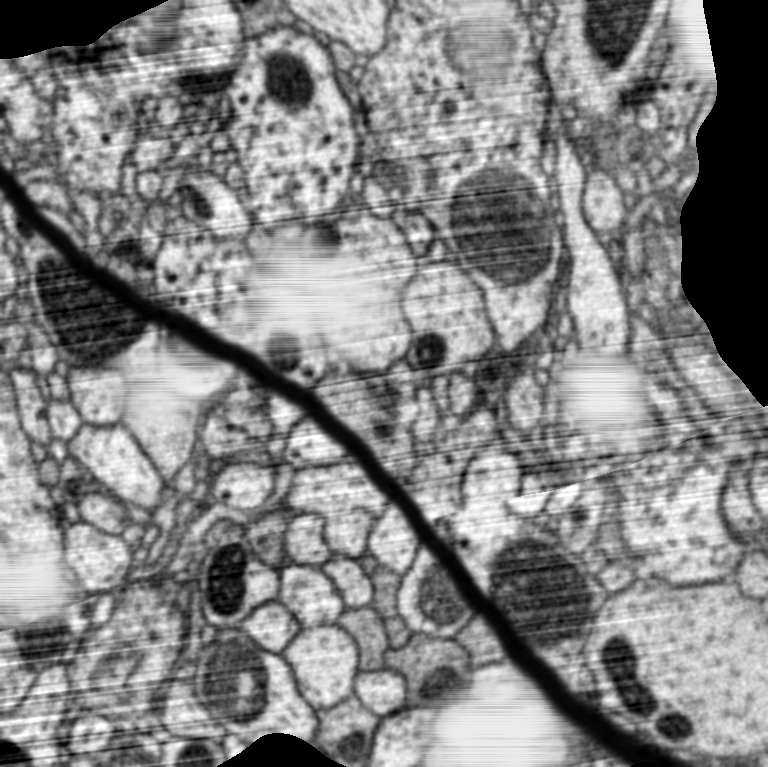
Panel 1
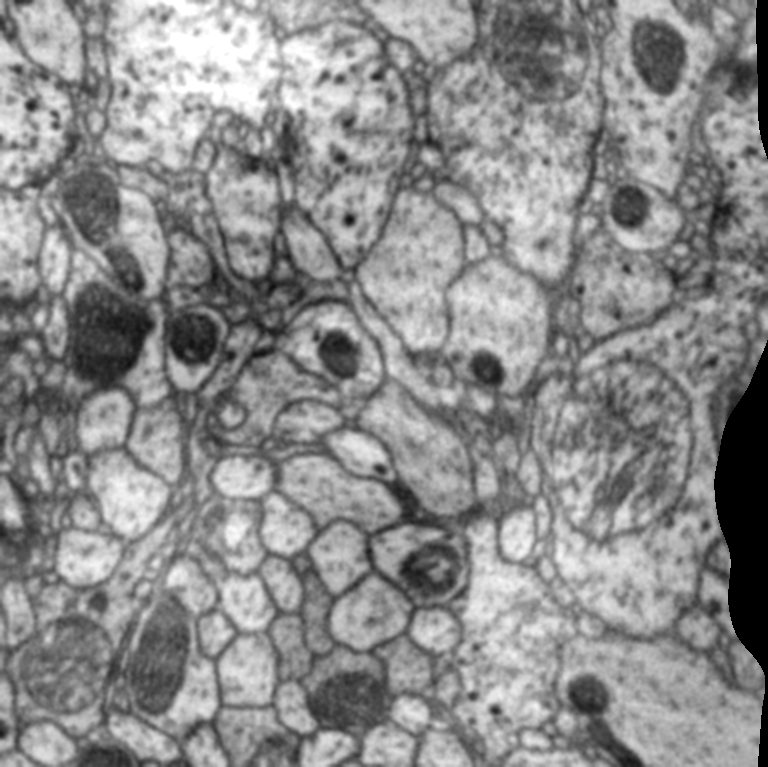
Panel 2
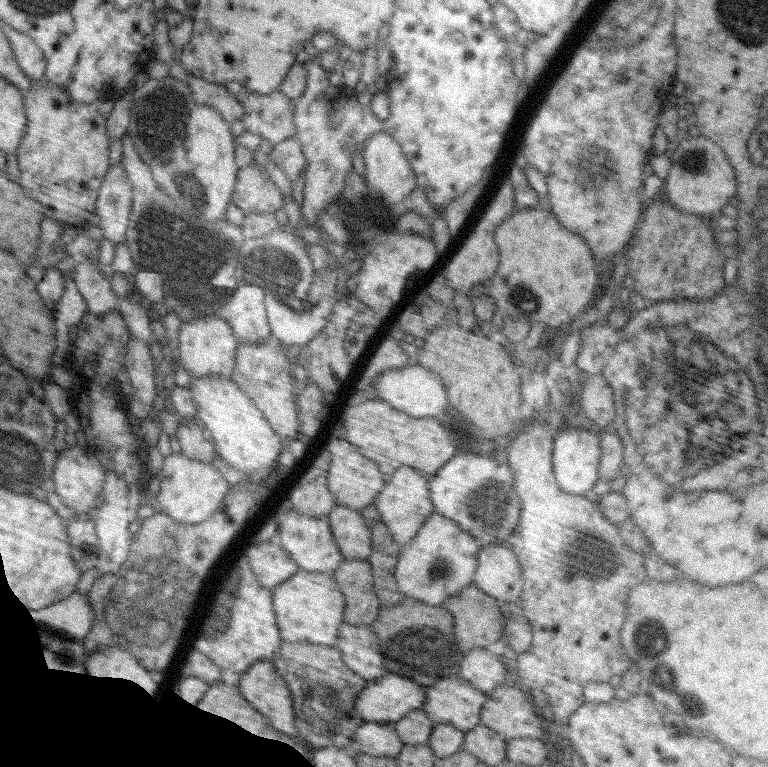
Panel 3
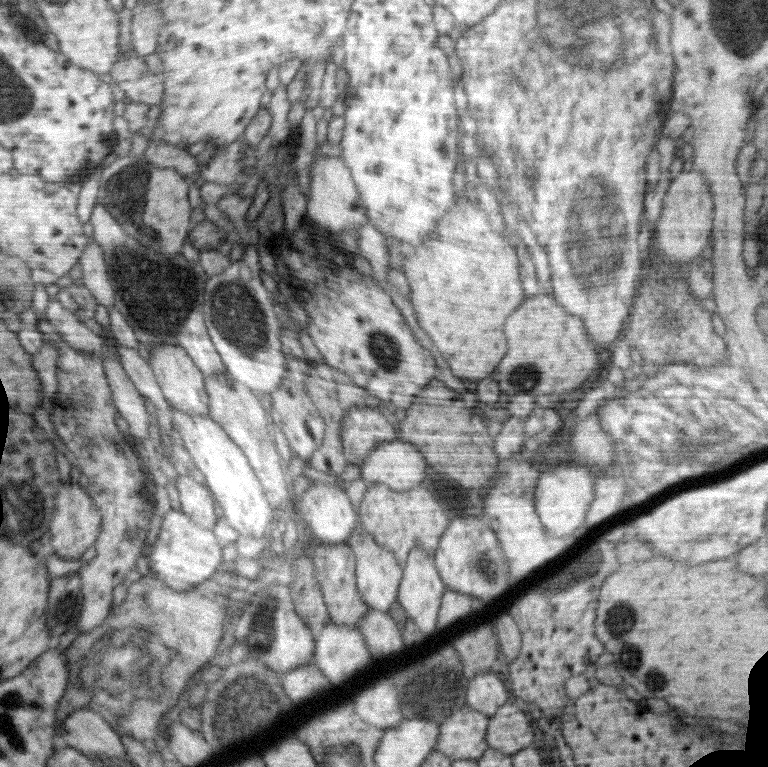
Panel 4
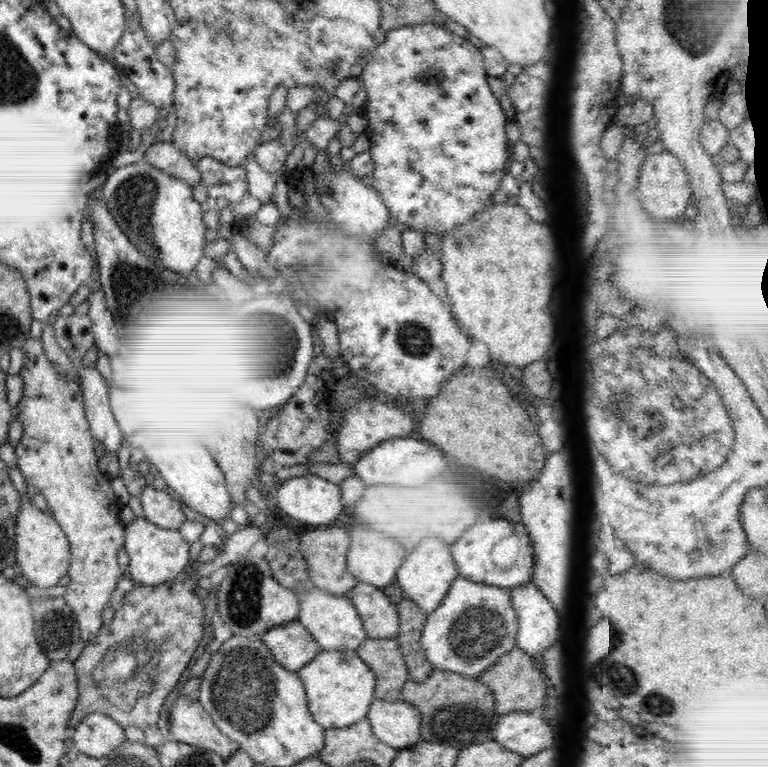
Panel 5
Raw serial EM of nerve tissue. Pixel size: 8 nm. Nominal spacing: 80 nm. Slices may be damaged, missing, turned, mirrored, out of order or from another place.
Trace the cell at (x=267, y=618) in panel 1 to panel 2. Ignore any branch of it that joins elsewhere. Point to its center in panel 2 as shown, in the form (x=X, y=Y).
(x=214, y=633)

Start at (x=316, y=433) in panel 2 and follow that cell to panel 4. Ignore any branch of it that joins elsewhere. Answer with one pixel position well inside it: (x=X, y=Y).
(x=363, y=428)

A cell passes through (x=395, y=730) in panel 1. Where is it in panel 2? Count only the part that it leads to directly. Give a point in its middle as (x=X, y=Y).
(x=326, y=749)

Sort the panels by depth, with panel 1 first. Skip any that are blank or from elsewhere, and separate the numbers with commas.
1, 5, 4, 3, 2

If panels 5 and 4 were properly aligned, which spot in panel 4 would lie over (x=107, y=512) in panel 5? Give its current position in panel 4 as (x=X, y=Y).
(x=140, y=488)

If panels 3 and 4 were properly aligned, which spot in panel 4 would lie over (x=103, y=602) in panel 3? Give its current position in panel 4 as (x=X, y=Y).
(x=76, y=666)

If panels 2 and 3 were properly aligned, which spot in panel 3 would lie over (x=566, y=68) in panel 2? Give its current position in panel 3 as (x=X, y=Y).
(x=633, y=19)

